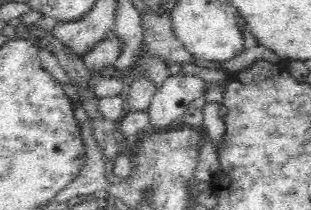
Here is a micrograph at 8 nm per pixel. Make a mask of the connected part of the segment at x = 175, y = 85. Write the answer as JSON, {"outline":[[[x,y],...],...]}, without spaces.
{"outline":[[[169,75],[157,88],[148,108],[152,127],[168,128],[179,122],[188,106],[204,96],[206,83],[200,76]]]}

